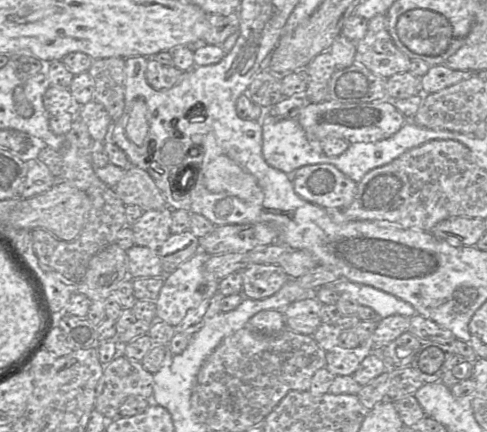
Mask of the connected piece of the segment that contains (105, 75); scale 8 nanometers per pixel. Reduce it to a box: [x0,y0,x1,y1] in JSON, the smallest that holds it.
[87,57,125,122]

